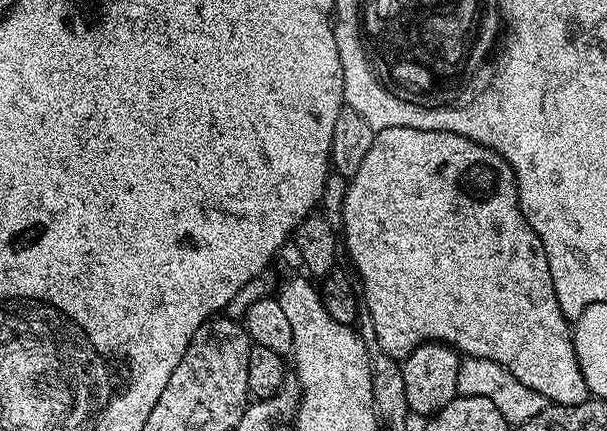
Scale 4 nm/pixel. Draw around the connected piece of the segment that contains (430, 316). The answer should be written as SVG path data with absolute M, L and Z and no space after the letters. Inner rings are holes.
M384 128L375 133L372 140L372 148L369 148L368 154L364 157L364 162L360 164L359 171L353 178L349 179L346 195L344 196L344 216L340 227L341 233L346 233L346 244L344 240L344 250L350 253L350 262L354 265L353 273L358 273L357 281L361 286L360 298L366 304L368 312L371 313L372 322L375 324L376 340L379 346L388 357L397 360L404 360L416 348L420 348L425 342L441 342L447 346L454 347L459 355L467 358L483 358L484 360L492 360L496 364L505 366L508 372L512 372L512 376L516 376L516 380L520 380L520 384L528 384L528 388L532 388L536 392L540 392L540 396L544 396L547 403L565 404L568 402L583 402L585 398L591 397L590 389L584 384L584 372L580 372L580 364L576 360L576 348L574 347L574 336L572 333L571 319L564 316L564 312L560 308L560 300L556 300L556 288L552 284L552 272L548 268L548 256L544 252L544 244L540 240L540 236L536 236L536 232L532 232L532 224L528 224L528 220L524 220L522 209L518 203L518 182L514 179L514 173L505 158L502 158L494 150L484 148L480 144L476 144L472 140L468 140L464 136L460 136L456 132L440 132L439 130L421 130L420 128Z

